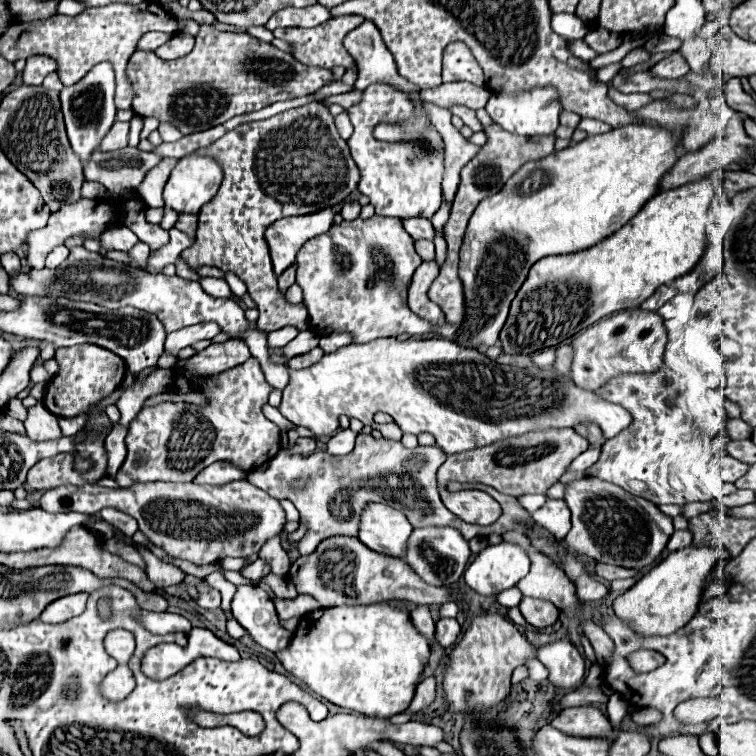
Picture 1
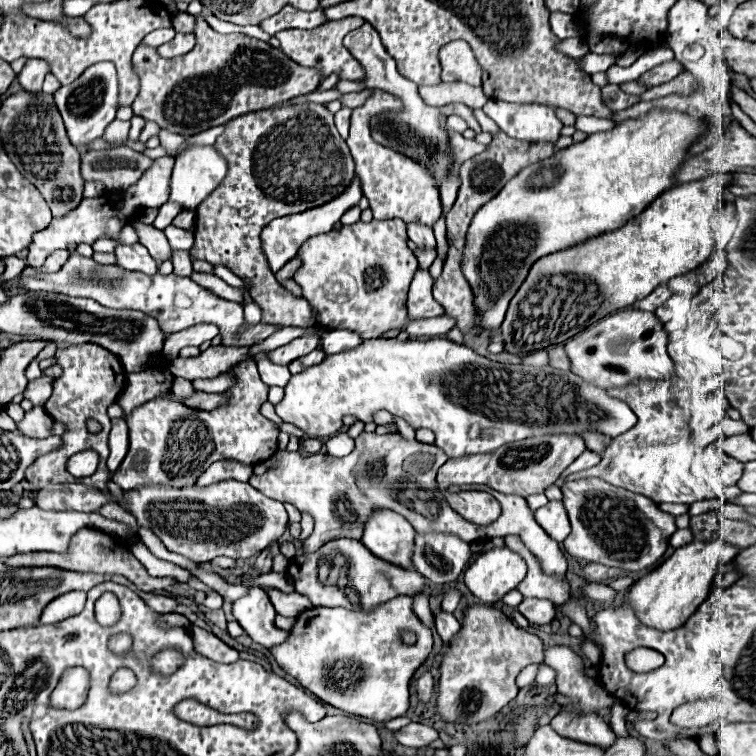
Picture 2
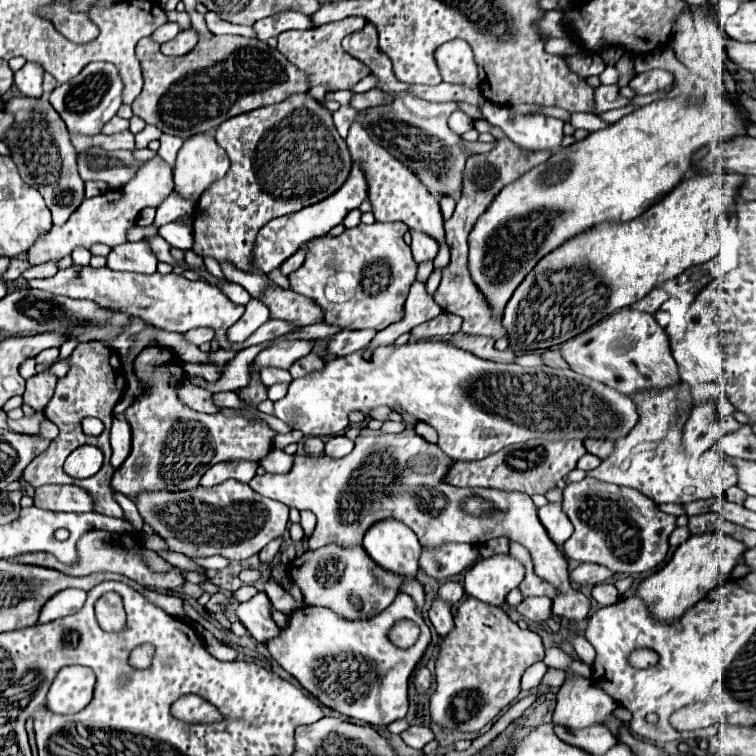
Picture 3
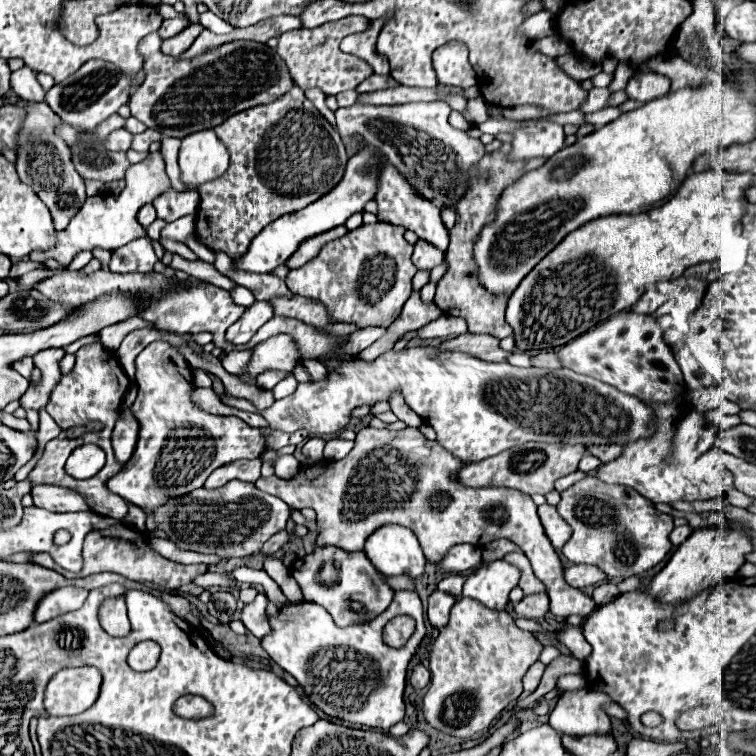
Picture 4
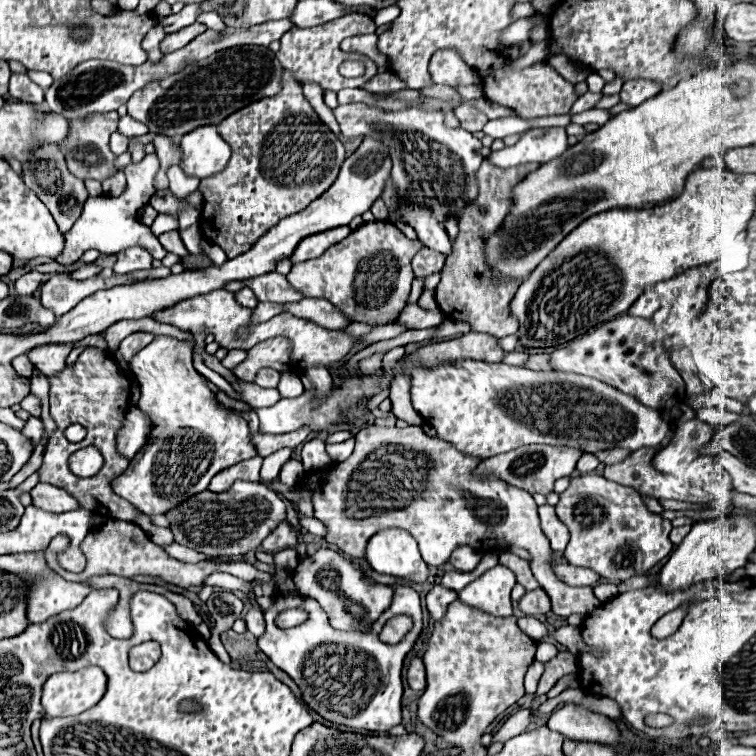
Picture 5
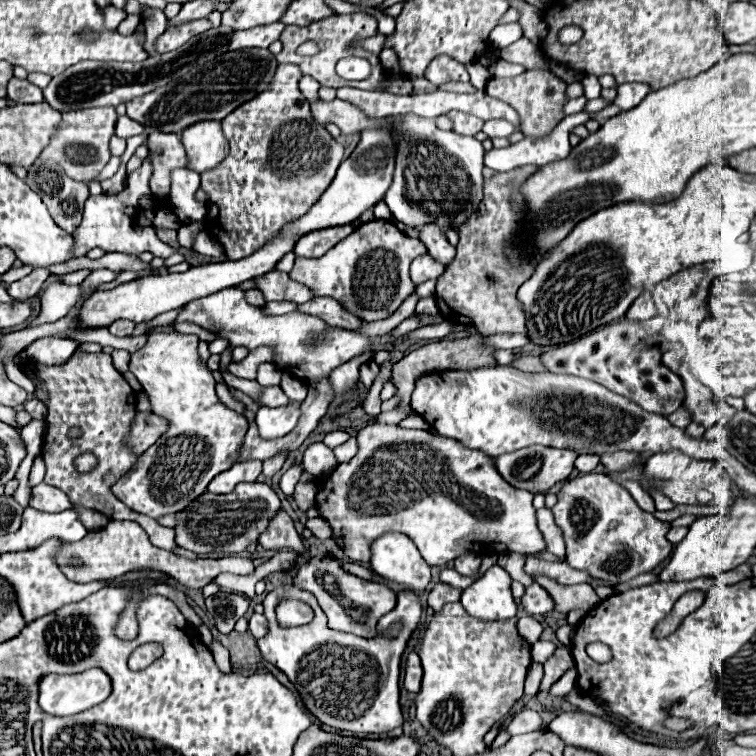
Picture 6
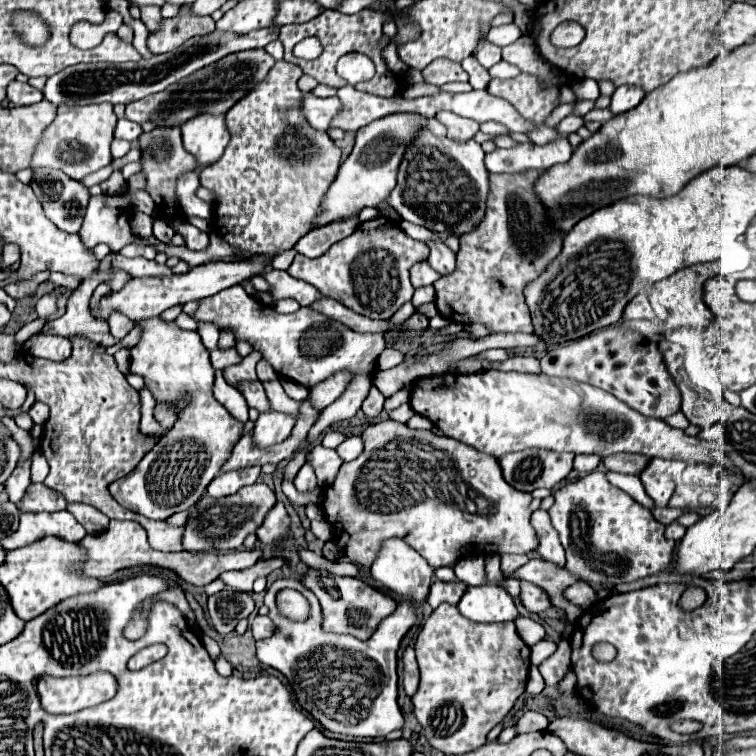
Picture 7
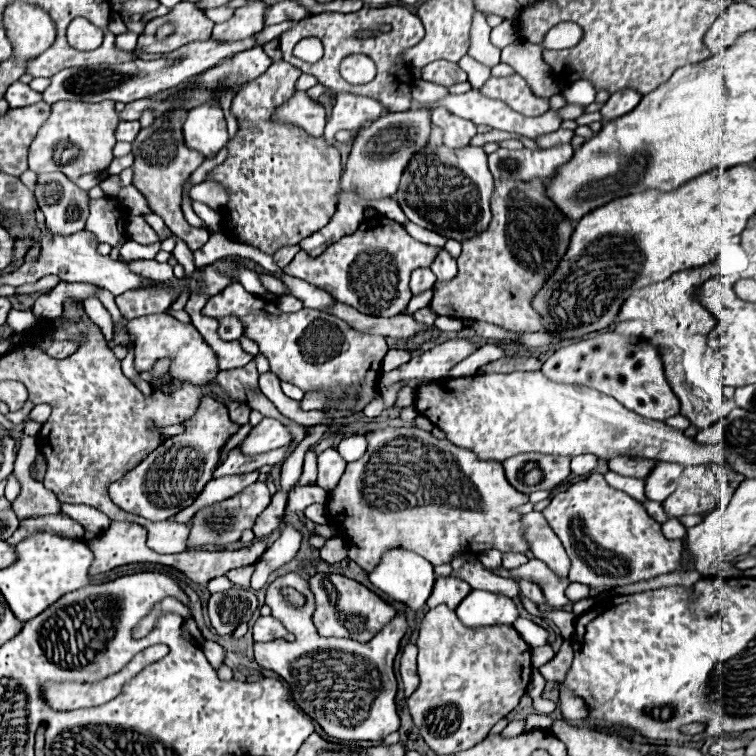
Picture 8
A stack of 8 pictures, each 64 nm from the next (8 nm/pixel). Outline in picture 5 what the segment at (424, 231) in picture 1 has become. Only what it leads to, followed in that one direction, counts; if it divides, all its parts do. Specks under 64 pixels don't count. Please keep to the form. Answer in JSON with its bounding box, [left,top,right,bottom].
[412,246,444,276]

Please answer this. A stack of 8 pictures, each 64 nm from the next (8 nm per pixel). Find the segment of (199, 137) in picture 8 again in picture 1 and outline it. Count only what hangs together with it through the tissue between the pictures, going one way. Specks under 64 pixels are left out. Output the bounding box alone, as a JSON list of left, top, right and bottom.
[164,154,222,214]

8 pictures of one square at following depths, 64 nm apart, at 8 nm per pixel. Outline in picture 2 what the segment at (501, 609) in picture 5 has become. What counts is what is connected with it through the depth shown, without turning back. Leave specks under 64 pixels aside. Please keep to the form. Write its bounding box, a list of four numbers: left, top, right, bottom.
[464,546,528,602]

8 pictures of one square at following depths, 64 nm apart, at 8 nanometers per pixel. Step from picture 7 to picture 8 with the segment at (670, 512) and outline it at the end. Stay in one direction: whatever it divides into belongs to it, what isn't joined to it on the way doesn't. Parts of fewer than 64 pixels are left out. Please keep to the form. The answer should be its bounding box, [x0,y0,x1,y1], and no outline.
[644,500,670,522]

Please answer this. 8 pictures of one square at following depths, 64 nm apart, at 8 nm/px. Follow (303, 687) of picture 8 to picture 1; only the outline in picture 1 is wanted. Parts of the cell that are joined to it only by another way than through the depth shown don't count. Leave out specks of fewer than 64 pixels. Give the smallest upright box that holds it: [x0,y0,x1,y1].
[278,604,428,718]

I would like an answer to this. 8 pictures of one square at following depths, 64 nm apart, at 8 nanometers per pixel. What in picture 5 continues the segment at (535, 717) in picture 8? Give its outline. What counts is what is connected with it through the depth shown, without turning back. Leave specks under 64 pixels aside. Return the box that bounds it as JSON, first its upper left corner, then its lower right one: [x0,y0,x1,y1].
[492,710,532,744]

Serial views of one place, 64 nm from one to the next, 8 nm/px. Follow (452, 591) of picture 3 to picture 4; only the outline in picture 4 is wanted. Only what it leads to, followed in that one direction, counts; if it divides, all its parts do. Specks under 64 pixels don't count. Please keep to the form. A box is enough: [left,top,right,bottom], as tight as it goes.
[438,576,464,598]

